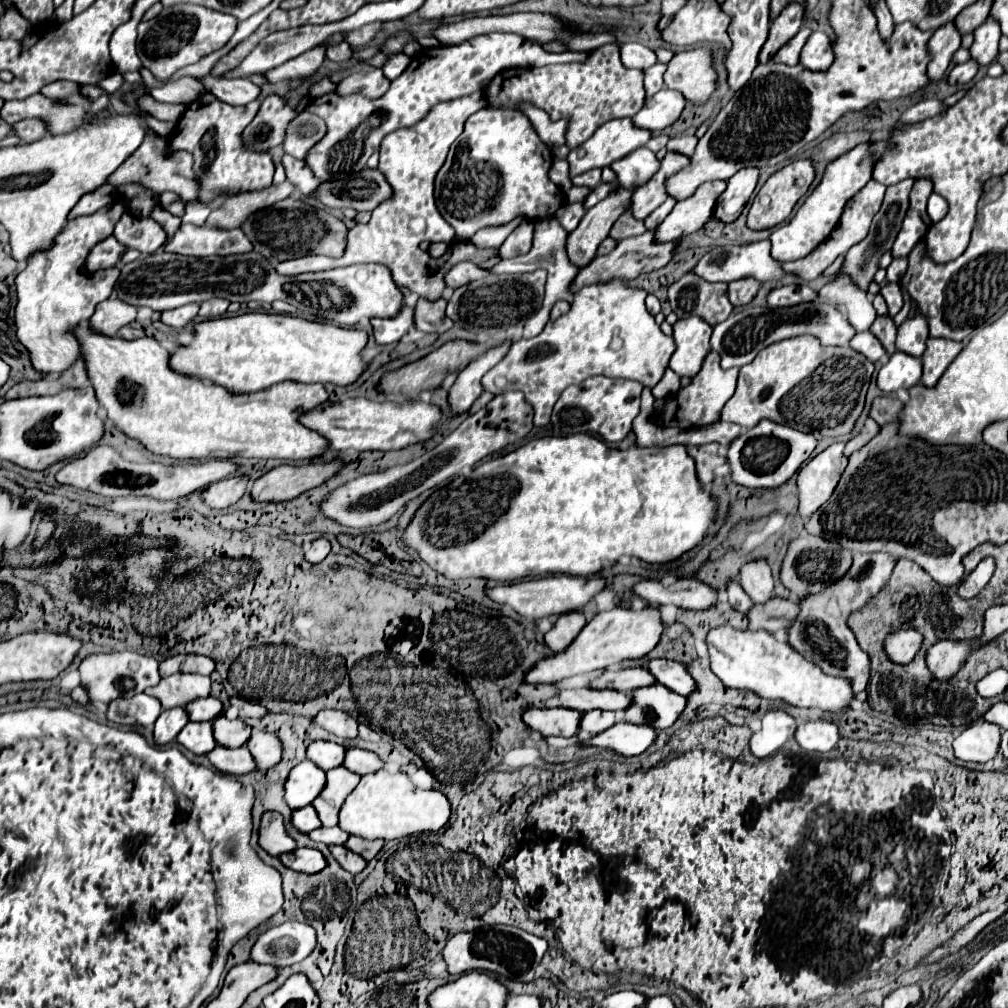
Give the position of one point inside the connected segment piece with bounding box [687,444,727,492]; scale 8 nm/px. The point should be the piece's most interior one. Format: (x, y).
(707, 457)

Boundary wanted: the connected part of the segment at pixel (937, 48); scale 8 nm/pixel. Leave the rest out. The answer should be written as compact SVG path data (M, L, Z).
M947 22L935 30L935 34L929 40L929 52L933 56L933 60L929 64L929 78L933 82L943 78L953 54L959 50L959 46L961 46L961 34L957 32L953 22Z

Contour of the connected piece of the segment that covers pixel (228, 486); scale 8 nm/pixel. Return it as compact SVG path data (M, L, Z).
M235 476L221 482L215 482L199 492L199 498L209 508L229 508L247 492L247 476Z

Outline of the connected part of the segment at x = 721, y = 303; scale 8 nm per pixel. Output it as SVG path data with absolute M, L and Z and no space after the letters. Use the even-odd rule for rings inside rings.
M691 272L669 288L669 302L677 318L699 316L711 326L729 318L735 310L727 296L727 284L707 284Z

